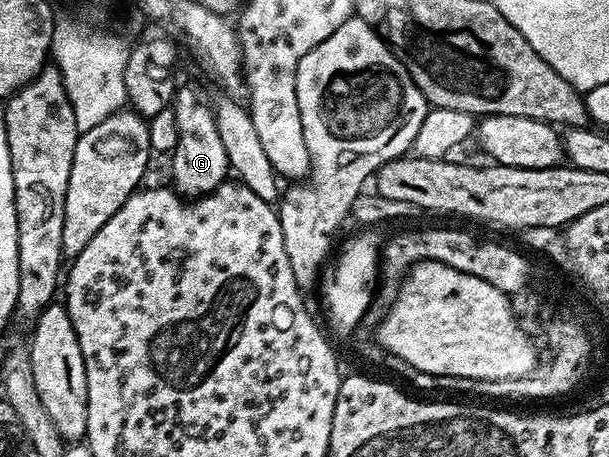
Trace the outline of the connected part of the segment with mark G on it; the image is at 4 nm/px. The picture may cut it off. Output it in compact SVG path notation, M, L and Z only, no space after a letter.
M179 87L174 94L173 110L176 114L178 144L170 160L172 187L183 198L197 198L208 195L228 180L228 165L224 154L224 142L216 130L216 118L211 101L202 100L194 88Z

